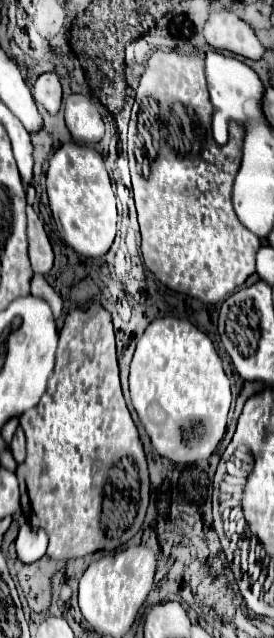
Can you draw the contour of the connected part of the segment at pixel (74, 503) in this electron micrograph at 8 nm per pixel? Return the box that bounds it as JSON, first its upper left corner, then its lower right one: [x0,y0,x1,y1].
[17,303,151,559]

